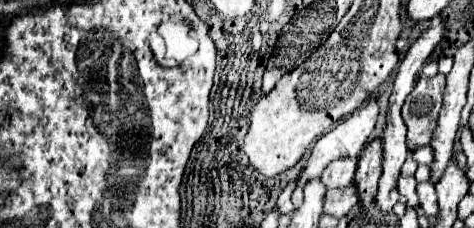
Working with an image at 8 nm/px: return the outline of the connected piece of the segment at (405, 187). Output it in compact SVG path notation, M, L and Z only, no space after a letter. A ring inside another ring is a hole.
M400 177L398 179L398 191L402 197L408 199L408 209L418 209L420 201L418 201L418 193L416 193L416 179L414 177Z

